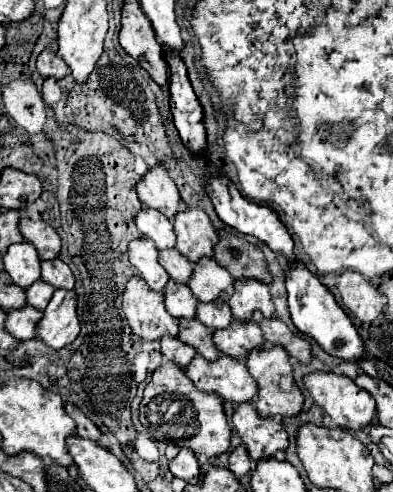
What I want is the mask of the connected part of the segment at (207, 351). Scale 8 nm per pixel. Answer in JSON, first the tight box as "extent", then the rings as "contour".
{"extent":[179,318,221,360],"contour":[[[197,318],[195,320],[179,320],[179,340],[193,346],[197,354],[201,354],[205,360],[217,360],[221,352],[213,344],[213,332],[201,324]]]}

